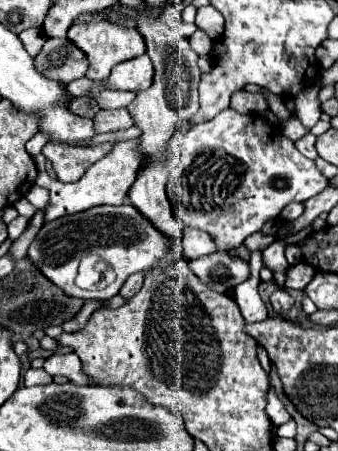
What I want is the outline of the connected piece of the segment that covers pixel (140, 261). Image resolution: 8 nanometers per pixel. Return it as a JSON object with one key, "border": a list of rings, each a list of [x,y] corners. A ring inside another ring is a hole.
{"border":[[[99,205],[81,213],[63,215],[59,219],[45,221],[27,249],[27,259],[31,259],[31,263],[41,271],[41,275],[45,275],[57,287],[61,287],[67,295],[79,299],[109,301],[119,293],[121,285],[129,275],[153,267],[163,257],[165,249],[167,249],[167,239],[163,239],[163,235],[159,235],[159,231],[155,231],[155,227],[151,227],[151,223],[147,223],[147,219],[143,219],[143,215],[135,211],[135,207]],[[85,255],[99,255],[105,265],[113,267],[113,271],[117,273],[115,281],[101,291],[79,289],[75,285],[75,275],[79,261]]]}

